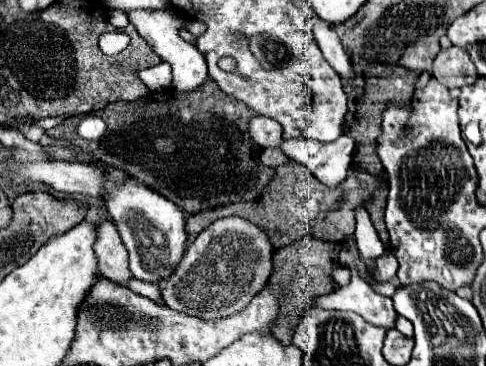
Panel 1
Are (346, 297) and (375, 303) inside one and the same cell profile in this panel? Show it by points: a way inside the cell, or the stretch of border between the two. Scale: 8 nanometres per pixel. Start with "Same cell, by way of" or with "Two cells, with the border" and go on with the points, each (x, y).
Same cell, by way of (349, 301)

